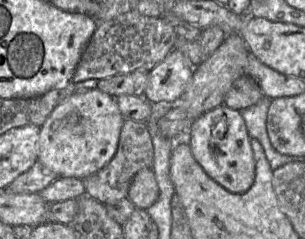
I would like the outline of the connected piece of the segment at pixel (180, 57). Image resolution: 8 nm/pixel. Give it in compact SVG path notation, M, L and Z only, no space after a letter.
M174 49L149 71L144 97L150 103L180 100L192 79L195 68L182 52Z

